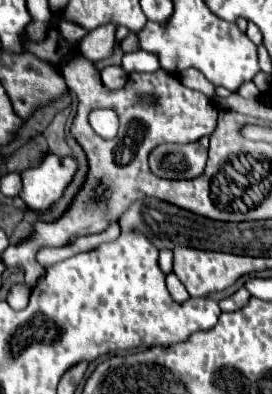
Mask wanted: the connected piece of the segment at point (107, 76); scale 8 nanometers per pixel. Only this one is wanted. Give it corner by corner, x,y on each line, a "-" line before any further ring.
107,66
107,68
101,72
101,82
103,82
105,88
117,90
117,88
123,88
123,86
125,86
127,74
123,72
121,66

